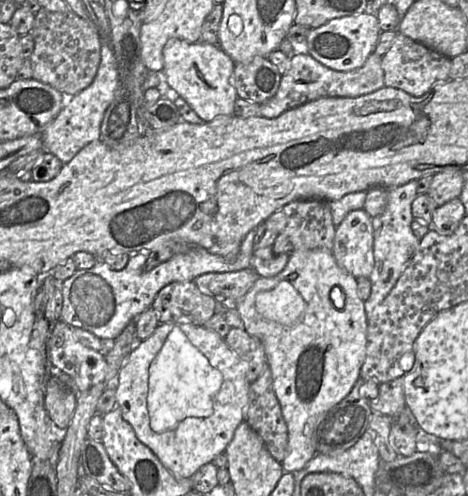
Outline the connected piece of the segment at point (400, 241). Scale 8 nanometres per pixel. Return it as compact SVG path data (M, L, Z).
M416 180L387 190L388 202L385 210L371 219L373 227L374 265L369 276L371 283L370 295L364 301L367 318L372 315L374 308L382 302L394 287L420 241L411 229L411 222L414 219L411 212L411 204L418 194Z

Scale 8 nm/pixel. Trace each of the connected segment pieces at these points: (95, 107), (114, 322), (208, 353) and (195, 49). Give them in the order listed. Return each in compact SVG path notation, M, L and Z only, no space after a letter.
M90 2L97 17L99 36L101 40L101 59L97 73L92 83L78 92L67 97L58 115L44 128L41 133L43 151L56 156L61 163L67 164L87 144L100 139L100 128L104 113L115 98L119 86L119 75L114 51L111 47L111 28L102 2Z
M255 230L245 237L240 252L232 259L213 254L202 247L194 247L188 253L177 254L149 271L144 270L149 250L128 254L127 265L119 271L98 260L92 268L77 269L70 278L60 283L63 297L60 319L71 327L93 333L101 340L113 340L127 325L135 323L137 317L152 305L158 292L166 285L194 281L207 273L226 273L252 267L254 236Z
M160 323L150 337L137 341L128 354L125 363L120 368L116 381L116 406L120 408L123 419L132 426L138 440L153 451L163 466L168 469L176 479L190 479L199 468L212 462L220 453L225 452L226 447L233 438L236 428L244 421L245 409L249 399L250 383L247 380L246 362L229 348L224 338L218 333L206 326L198 326L192 323Z
M171 38L165 43L162 54L163 80L204 122L234 114L235 101L238 98L233 85L235 63L219 45L189 43L182 39Z

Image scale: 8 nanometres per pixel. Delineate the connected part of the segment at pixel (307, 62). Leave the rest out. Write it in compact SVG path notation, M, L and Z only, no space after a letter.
M294 52L290 55L289 69L282 74L281 83L275 96L260 104L260 115L276 118L283 112L322 97L358 97L375 92L385 86L382 56L372 53L358 69L337 71L330 69L308 53Z

